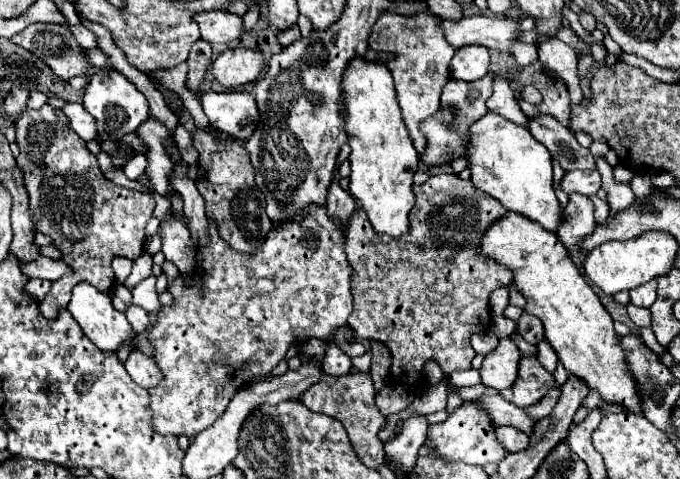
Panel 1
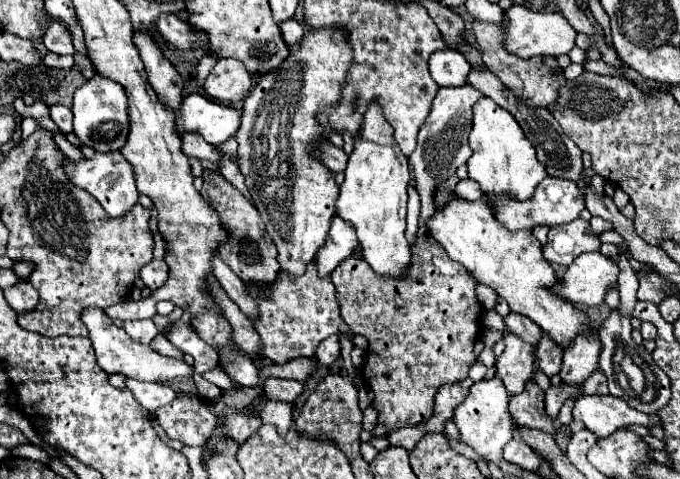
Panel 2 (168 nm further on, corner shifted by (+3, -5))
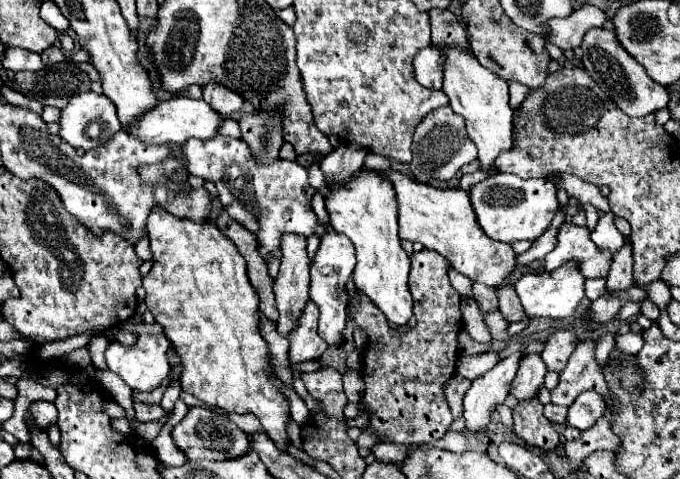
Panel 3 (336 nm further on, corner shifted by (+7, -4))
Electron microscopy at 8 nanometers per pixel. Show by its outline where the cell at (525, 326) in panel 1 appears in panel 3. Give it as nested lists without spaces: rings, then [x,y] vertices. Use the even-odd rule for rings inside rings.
[[[500,286],[496,290],[498,300],[500,300],[500,314],[504,320],[508,322],[520,322],[520,320],[528,320],[524,318],[524,310],[520,310],[520,300],[516,298],[516,292],[512,286]]]

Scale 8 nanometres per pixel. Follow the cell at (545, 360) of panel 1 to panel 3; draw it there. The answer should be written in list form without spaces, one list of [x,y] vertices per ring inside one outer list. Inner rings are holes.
[[[558,330],[556,334],[552,334],[542,350],[542,360],[548,366],[548,370],[552,372],[562,372],[572,350],[576,346],[576,334],[572,330]]]

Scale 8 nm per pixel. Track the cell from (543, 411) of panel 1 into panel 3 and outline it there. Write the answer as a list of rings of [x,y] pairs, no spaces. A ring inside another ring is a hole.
[[[586,340],[576,346],[572,352],[564,372],[560,374],[558,386],[552,390],[552,402],[560,406],[570,406],[578,394],[586,390],[594,390],[602,394],[606,400],[612,400],[612,390],[608,390],[608,384],[604,382],[604,374],[600,374],[600,368],[594,360],[594,348],[596,342]]]

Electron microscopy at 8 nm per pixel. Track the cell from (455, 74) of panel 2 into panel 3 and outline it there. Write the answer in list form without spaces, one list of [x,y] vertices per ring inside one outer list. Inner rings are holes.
[[[426,46],[424,50],[420,50],[416,54],[414,72],[416,72],[416,80],[422,86],[440,90],[442,88],[442,80],[444,80],[442,70],[444,70],[444,56],[440,54],[440,48]]]

